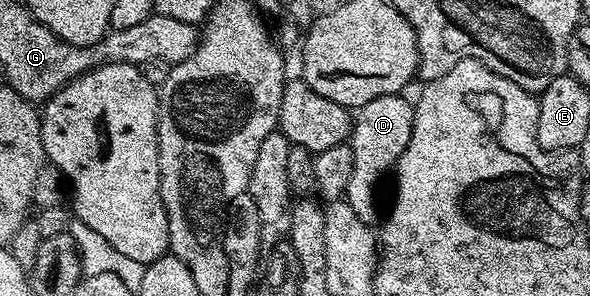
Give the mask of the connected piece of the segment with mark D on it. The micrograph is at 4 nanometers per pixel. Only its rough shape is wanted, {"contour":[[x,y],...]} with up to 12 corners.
{"contour":[[392,93],[356,110],[343,197],[382,220],[381,188],[413,130],[414,102]]}

